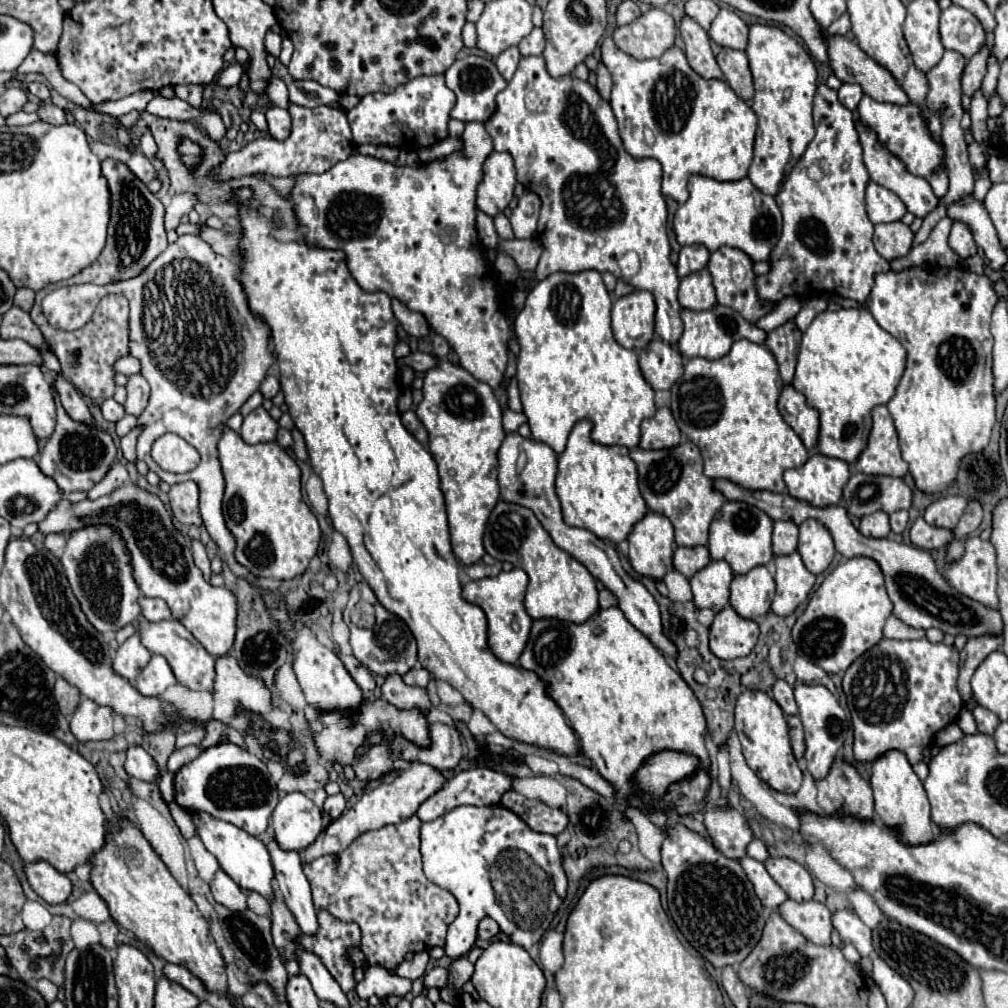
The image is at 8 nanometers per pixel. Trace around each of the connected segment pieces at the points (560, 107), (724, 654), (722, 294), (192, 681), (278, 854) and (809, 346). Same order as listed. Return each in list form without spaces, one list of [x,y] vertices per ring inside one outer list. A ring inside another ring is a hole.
[[[523,57],[519,71],[515,71],[513,79],[497,95],[497,111],[491,119],[485,121],[485,129],[493,137],[495,151],[511,153],[517,181],[529,191],[537,193],[543,203],[537,227],[537,239],[543,245],[543,255],[535,269],[537,279],[541,281],[547,275],[559,271],[579,273],[589,269],[599,273],[609,271],[615,277],[621,277],[617,265],[619,259],[627,251],[635,251],[639,255],[639,271],[633,275],[633,287],[653,293],[657,305],[655,333],[663,341],[677,345],[679,335],[683,333],[683,321],[681,305],[677,301],[679,277],[669,259],[671,247],[667,239],[667,205],[661,193],[661,165],[655,159],[633,159],[627,155],[610,103],[601,99],[601,95],[587,81],[581,81],[573,75],[553,79],[545,69],[543,57]],[[529,91],[535,91],[539,97],[549,97],[543,113],[527,111],[523,99]]]
[[[731,605],[715,615],[709,627],[709,649],[719,659],[739,659],[751,653],[759,637],[759,627],[755,621],[743,619],[735,613]]]
[[[733,247],[717,249],[715,253],[711,253],[707,271],[713,277],[713,287],[719,305],[739,311],[751,323],[755,323],[759,317],[769,313],[771,307],[759,307],[759,299],[755,299],[753,261],[741,249],[733,249]],[[735,265],[743,265],[745,269],[743,279],[737,279],[733,275]]]
[[[167,619],[167,621],[159,621],[159,623],[141,623],[141,641],[143,645],[155,653],[155,655],[163,655],[169,663],[169,667],[173,669],[173,675],[177,679],[177,683],[181,683],[187,689],[193,691],[209,691],[213,693],[213,683],[215,683],[215,657],[211,653],[205,651],[205,647],[175,619]]]
[[[275,841],[269,843],[269,853],[275,869],[275,879],[279,883],[279,893],[285,905],[293,913],[301,933],[317,935],[317,909],[311,901],[311,887],[303,873],[301,855],[295,851],[283,851]]]
[[[839,309],[819,313],[803,333],[799,361],[793,377],[793,387],[805,395],[809,407],[821,413],[821,431],[817,449],[823,455],[843,459],[849,465],[855,463],[867,447],[867,437],[873,425],[871,419],[873,407],[885,405],[895,395],[895,387],[903,375],[903,369],[905,369],[903,345],[885,329],[881,329],[867,309]]]

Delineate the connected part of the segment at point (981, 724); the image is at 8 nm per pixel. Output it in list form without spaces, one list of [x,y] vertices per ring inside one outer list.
[[[981,705],[975,707],[973,715],[975,715],[975,721],[977,721],[979,733],[985,733],[985,735],[993,735],[995,729],[997,729],[997,725],[1001,723],[999,717],[997,717],[993,711],[989,711],[989,709],[981,707]]]

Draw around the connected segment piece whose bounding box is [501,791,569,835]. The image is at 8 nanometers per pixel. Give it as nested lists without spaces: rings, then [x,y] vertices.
[[[509,791],[503,795],[501,805],[517,813],[533,831],[547,833],[547,835],[559,835],[567,829],[569,817],[563,809],[549,807],[543,801],[527,799],[519,795],[517,791]]]

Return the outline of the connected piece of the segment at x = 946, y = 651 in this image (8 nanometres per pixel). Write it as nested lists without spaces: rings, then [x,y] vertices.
[[[925,637],[917,641],[881,639],[871,651],[855,659],[843,677],[843,691],[855,729],[855,759],[873,763],[887,751],[897,749],[907,755],[911,765],[923,761],[923,749],[963,709],[957,677],[959,651],[945,643],[929,643]]]

